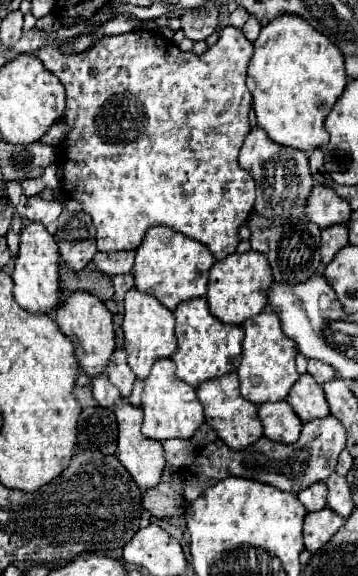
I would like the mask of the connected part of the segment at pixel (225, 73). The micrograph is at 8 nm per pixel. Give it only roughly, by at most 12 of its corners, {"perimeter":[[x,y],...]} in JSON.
{"perimeter":[[143,28],[37,58],[99,252],[233,254],[253,44]]}

